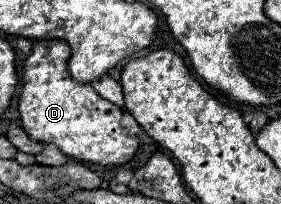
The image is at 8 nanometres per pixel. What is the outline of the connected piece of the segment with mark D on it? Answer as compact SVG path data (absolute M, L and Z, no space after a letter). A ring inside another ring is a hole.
M38 39L22 67L22 91L18 97L20 121L26 133L42 143L54 143L64 155L84 163L122 165L132 159L138 149L138 139L122 125L122 109L102 99L90 83L70 79L66 61L70 55L68 43L60 39Z

